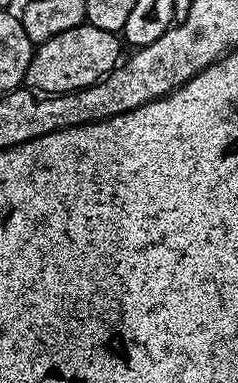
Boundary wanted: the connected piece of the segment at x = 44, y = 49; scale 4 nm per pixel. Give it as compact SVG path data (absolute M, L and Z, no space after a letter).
M88 25L67 29L67 33L59 33L46 43L36 44L27 65L24 86L46 95L76 93L92 83L100 83L117 66L122 58L121 47L122 40L107 29L95 29Z

